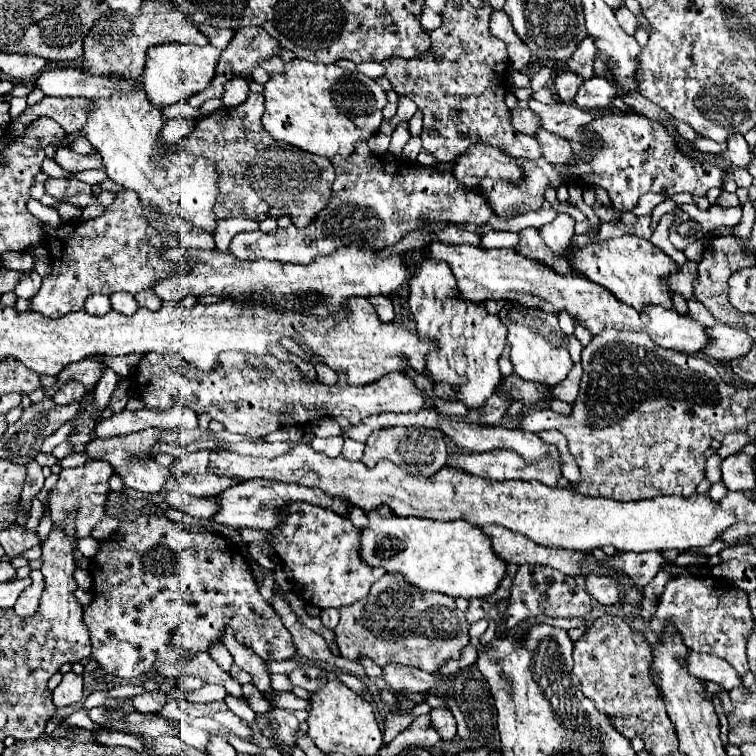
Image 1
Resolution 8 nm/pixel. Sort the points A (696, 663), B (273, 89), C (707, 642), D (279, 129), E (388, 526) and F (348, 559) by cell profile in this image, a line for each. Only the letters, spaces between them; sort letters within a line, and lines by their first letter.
A
B D
C
E
F

